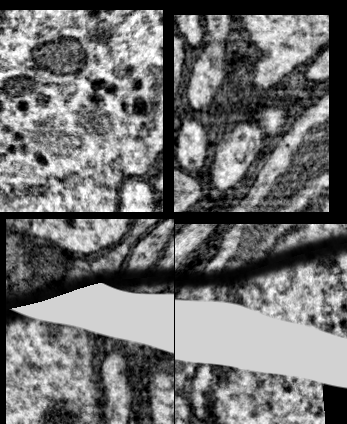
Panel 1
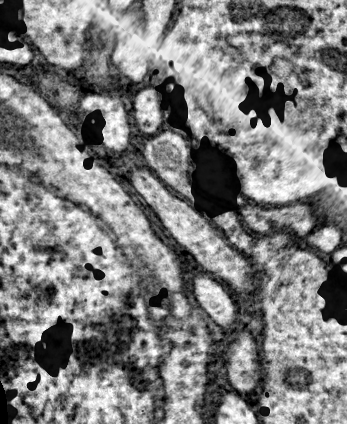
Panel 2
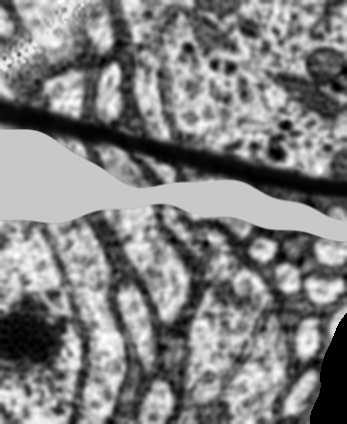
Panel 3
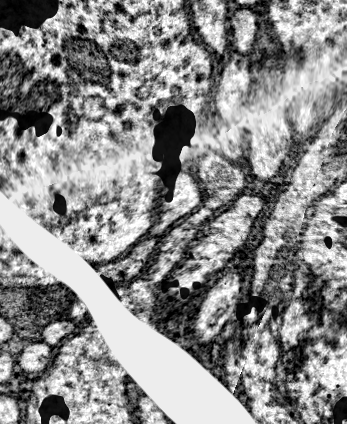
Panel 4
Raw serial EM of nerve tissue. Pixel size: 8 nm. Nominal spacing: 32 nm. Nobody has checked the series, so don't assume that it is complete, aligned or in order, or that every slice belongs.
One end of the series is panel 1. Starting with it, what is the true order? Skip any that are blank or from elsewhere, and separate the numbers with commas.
1, 4, 2, 3

